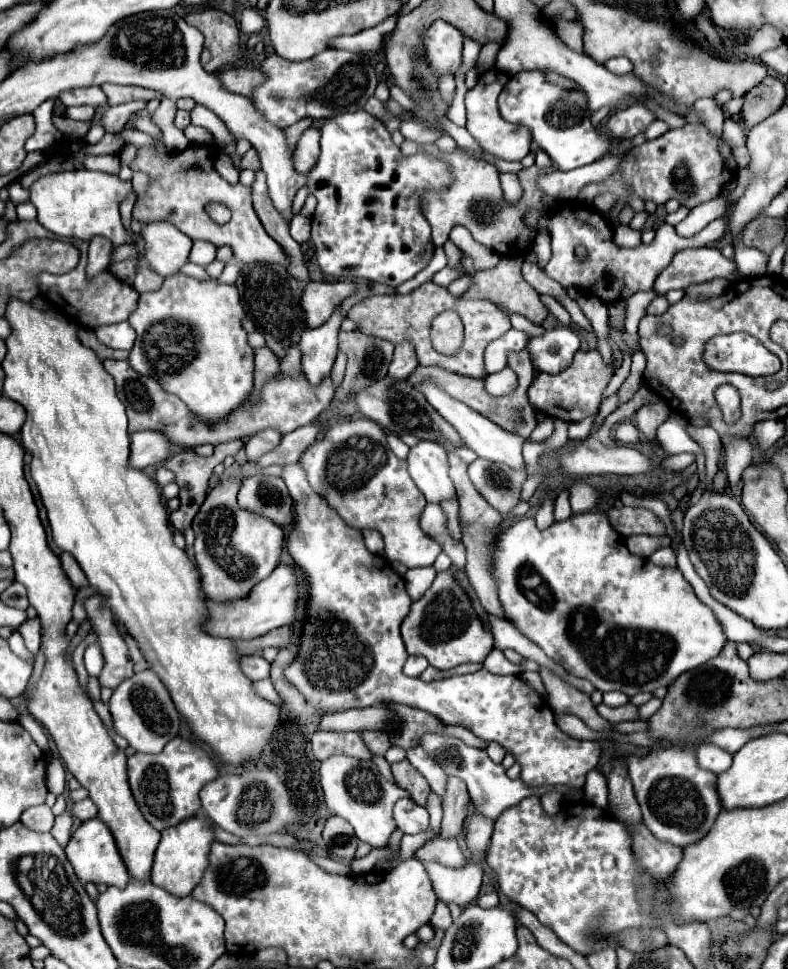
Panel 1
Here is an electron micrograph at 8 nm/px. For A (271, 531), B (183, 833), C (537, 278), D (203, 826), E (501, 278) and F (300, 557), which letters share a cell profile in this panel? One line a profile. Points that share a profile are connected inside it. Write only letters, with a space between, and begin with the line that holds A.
A
B D
C
E
F

